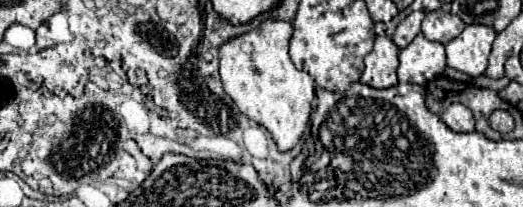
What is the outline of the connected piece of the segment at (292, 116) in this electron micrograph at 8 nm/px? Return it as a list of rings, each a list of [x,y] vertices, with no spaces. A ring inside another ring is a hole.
[[[263,19],[257,29],[227,39],[219,51],[219,73],[225,93],[245,117],[267,127],[279,151],[289,151],[297,145],[315,101],[313,77],[307,71],[297,71],[289,59],[291,33],[291,23],[283,19]]]

